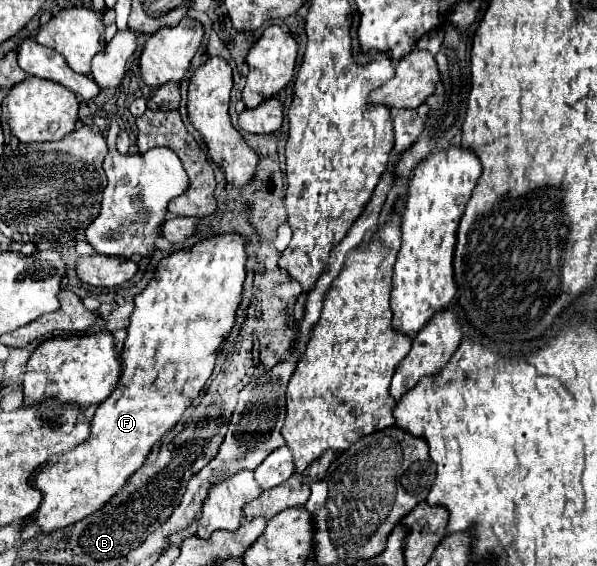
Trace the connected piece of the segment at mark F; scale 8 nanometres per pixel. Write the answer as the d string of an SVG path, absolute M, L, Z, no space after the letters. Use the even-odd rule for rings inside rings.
M219 233L201 239L191 249L179 249L163 257L143 293L135 297L135 309L127 327L121 353L121 377L115 391L97 407L87 441L67 453L53 455L35 471L35 485L43 491L41 507L31 515L41 531L51 533L101 509L145 463L151 447L177 425L185 409L205 387L215 367L217 349L231 333L243 297L247 239L239 233Z

